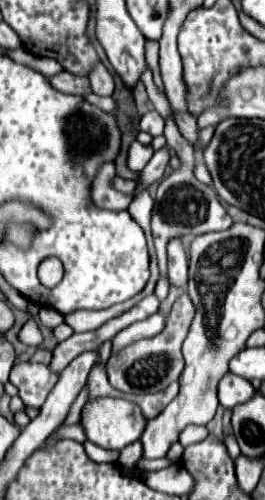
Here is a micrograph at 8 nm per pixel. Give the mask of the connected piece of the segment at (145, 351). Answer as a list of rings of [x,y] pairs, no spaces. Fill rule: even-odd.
[[[184,293],[172,307],[168,323],[164,327],[162,333],[158,333],[156,337],[150,339],[140,339],[134,341],[132,345],[126,345],[124,349],[120,349],[116,355],[112,355],[108,359],[108,379],[110,385],[124,391],[124,393],[132,393],[132,395],[140,395],[140,393],[156,393],[168,387],[170,381],[176,381],[184,369],[184,359],[180,353],[182,341],[188,335],[190,323],[194,317],[194,305],[190,301],[190,297]]]

